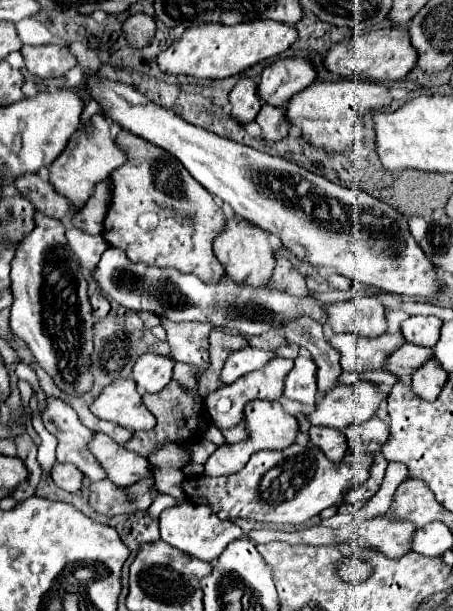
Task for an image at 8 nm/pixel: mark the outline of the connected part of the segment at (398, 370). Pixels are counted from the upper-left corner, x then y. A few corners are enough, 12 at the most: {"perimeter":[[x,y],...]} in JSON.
{"perimeter":[[405,343],[393,353],[387,371],[411,377],[433,349]]}

